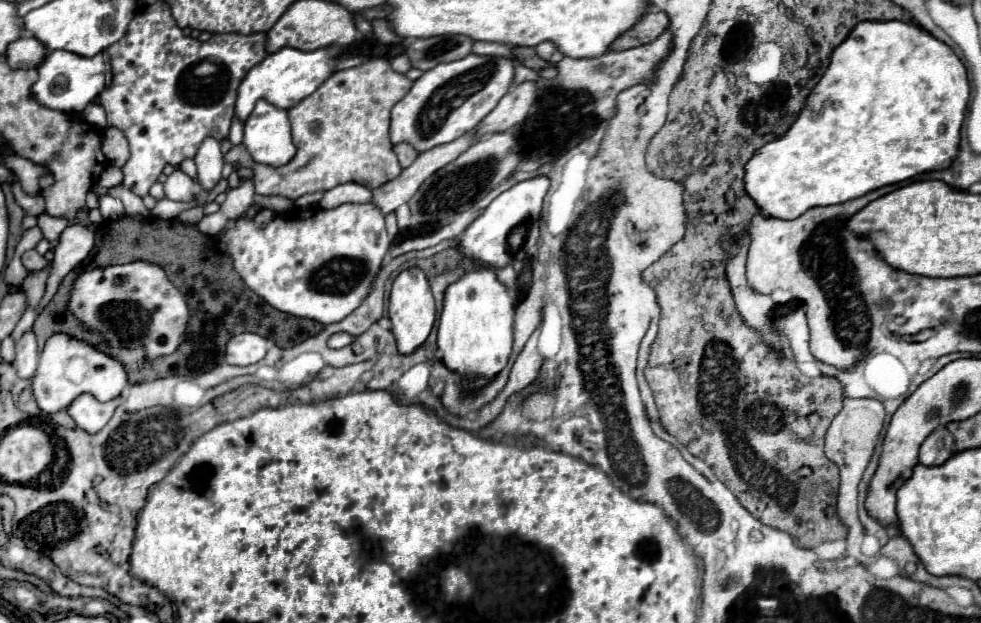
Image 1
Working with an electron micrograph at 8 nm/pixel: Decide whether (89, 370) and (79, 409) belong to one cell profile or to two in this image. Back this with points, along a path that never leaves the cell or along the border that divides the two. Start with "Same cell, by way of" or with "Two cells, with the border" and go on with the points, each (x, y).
Two cells, with the border (66, 411), (68, 406), (80, 394), (92, 394), (92, 396), (95, 396), (102, 402), (121, 397)

